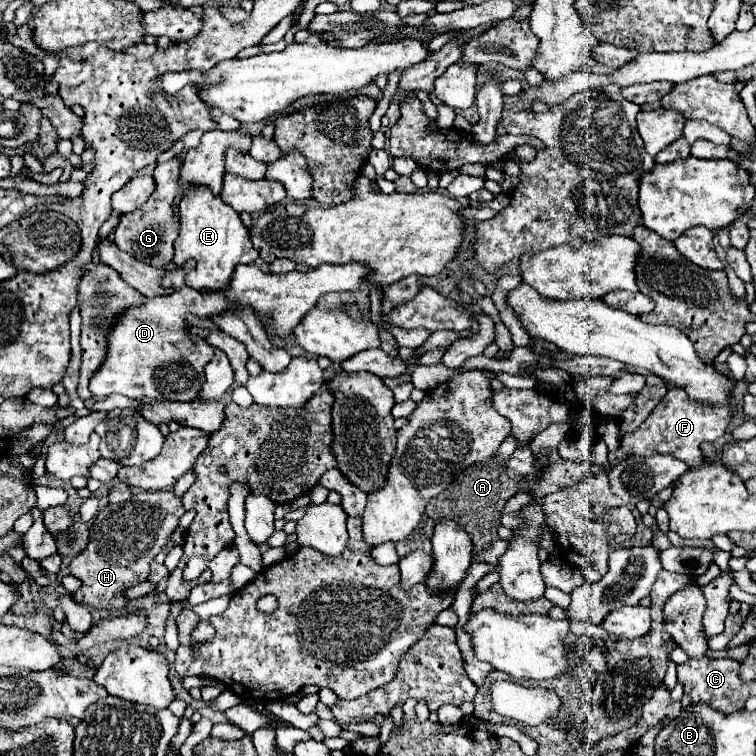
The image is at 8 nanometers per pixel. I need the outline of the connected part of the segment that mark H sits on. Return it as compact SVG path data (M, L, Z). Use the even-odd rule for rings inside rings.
M171 489L141 491L125 503L107 505L99 511L91 525L87 547L69 565L69 573L83 583L75 593L75 599L99 609L123 609L127 601L125 589L147 579L151 563L169 543L183 513L181 497Z

